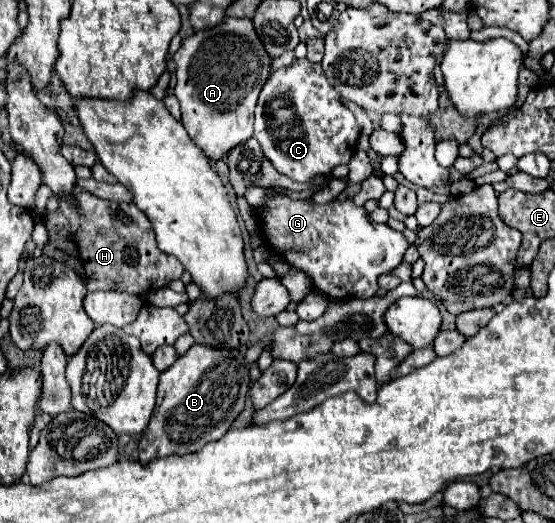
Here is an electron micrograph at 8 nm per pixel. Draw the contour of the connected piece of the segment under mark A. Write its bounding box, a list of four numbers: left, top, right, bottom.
[173,18,271,160]

